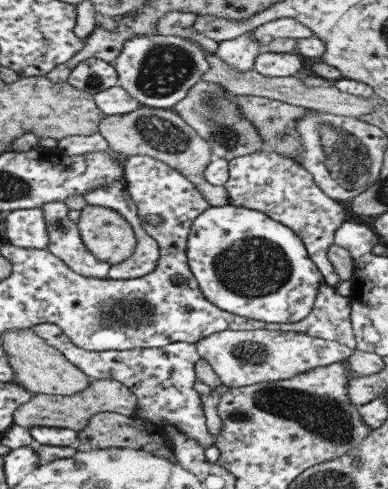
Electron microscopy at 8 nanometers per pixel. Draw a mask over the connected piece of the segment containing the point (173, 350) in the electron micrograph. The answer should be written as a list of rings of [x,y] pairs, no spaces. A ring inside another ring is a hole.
[[[38,324],[32,332],[50,346],[57,348],[74,366],[78,367],[91,381],[112,379],[127,386],[137,398],[135,416],[150,424],[171,424],[184,433],[184,437],[198,441],[206,449],[215,443],[207,428],[207,418],[201,396],[194,390],[196,384],[195,366],[200,359],[195,344],[172,343],[162,348],[134,348],[130,350],[87,351],[78,348],[54,324]]]

